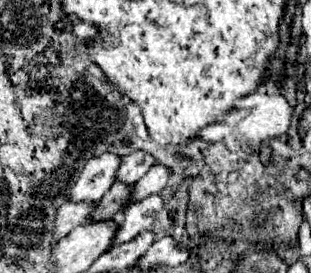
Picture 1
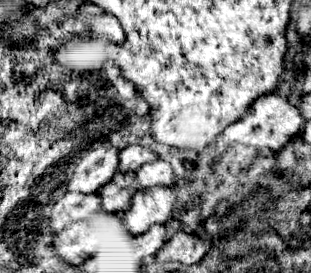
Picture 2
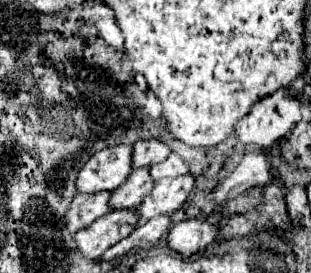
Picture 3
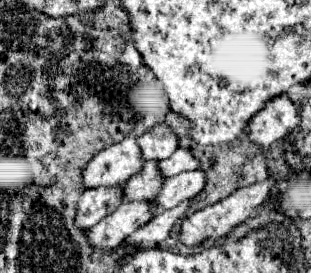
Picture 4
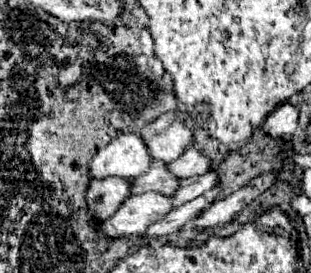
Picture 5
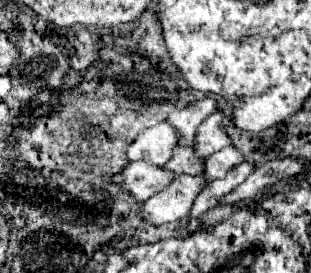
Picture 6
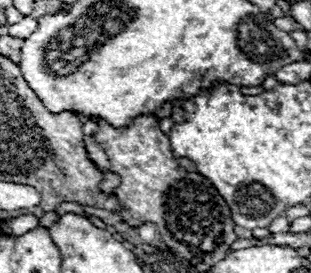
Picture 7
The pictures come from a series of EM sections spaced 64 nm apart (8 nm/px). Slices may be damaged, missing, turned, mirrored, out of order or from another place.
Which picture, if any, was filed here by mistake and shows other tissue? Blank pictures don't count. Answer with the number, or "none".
7

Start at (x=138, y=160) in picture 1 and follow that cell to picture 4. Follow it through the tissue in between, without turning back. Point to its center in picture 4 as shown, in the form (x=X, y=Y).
(x=159, y=144)

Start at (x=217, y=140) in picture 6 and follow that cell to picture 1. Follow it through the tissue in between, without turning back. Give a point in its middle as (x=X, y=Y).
(x=158, y=176)

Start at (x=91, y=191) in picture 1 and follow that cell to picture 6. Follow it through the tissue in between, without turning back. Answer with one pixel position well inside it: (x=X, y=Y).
(x=154, y=146)

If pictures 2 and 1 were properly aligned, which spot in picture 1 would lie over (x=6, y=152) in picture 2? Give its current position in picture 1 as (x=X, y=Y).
(x=5, y=150)

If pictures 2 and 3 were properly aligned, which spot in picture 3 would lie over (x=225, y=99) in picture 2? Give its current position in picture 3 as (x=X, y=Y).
(x=222, y=99)

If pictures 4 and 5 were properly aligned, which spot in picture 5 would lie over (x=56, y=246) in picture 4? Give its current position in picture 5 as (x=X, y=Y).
(x=57, y=245)

